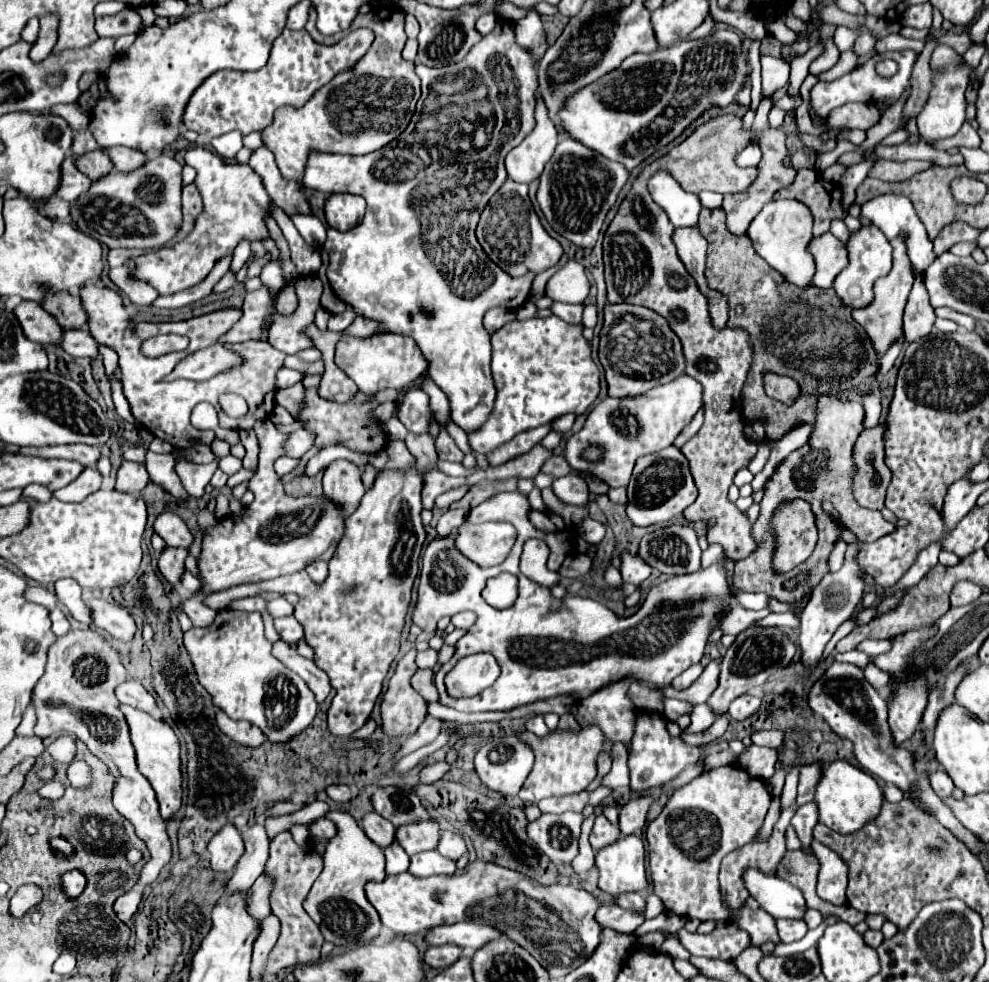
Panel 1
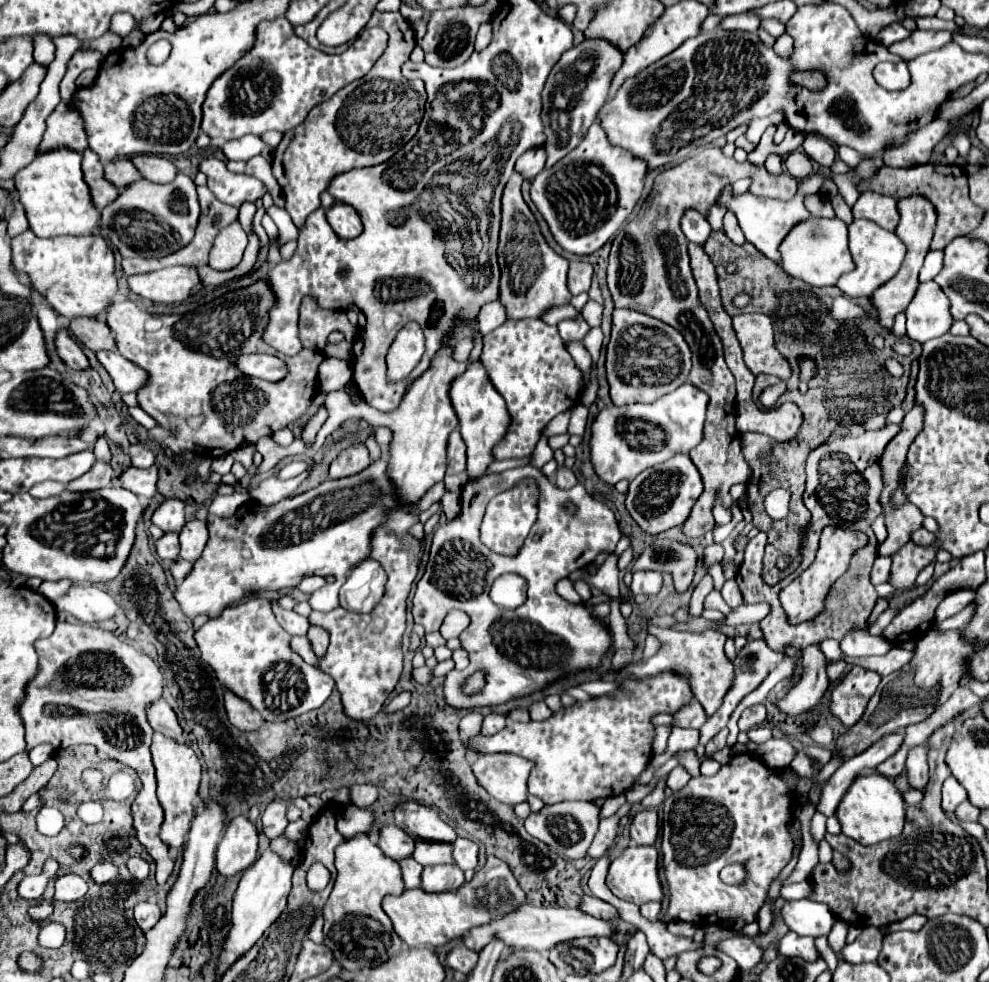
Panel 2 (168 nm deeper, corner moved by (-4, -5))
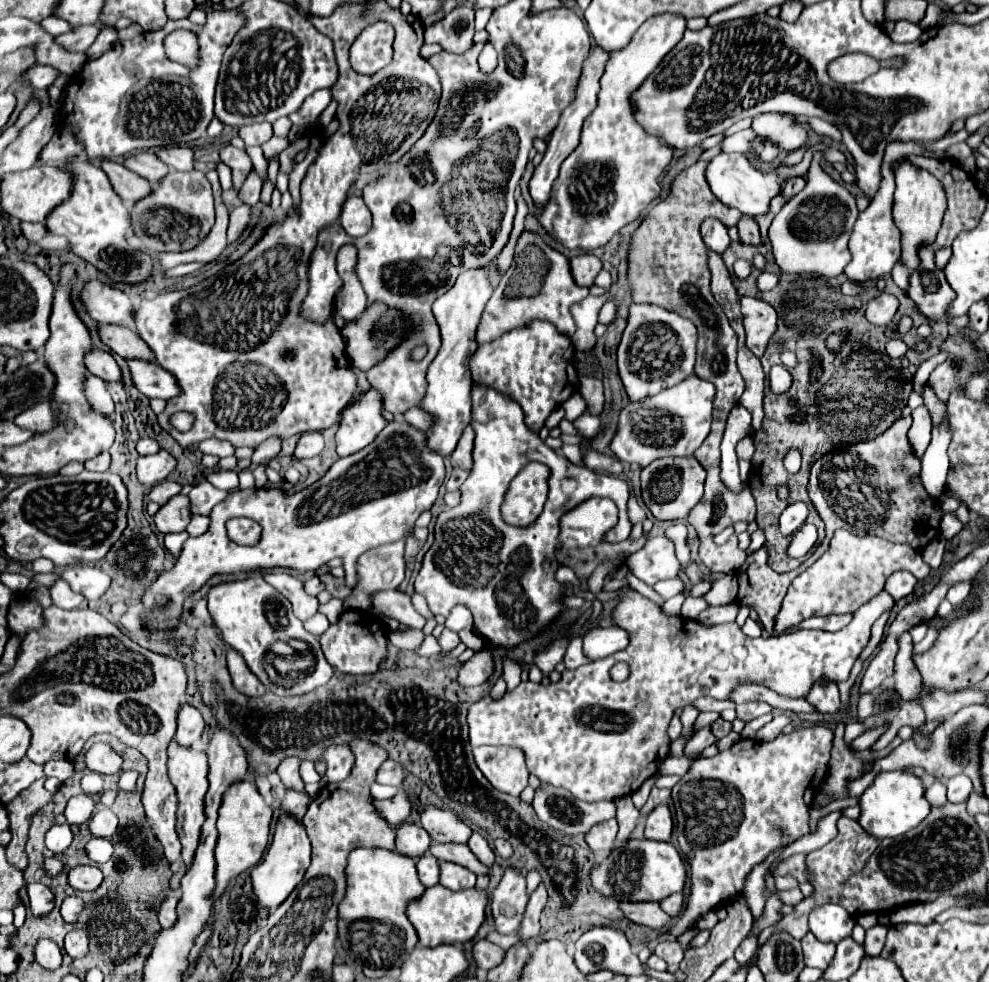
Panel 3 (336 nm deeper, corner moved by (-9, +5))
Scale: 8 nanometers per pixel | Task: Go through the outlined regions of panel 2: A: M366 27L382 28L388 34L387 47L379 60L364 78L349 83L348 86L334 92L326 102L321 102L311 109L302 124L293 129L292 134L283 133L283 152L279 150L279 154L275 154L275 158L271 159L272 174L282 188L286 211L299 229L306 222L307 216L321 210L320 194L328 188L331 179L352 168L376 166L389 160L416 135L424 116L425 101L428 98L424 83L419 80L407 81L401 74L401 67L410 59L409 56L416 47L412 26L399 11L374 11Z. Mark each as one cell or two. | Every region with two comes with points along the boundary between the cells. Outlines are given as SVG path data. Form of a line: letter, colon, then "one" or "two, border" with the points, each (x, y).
A: one

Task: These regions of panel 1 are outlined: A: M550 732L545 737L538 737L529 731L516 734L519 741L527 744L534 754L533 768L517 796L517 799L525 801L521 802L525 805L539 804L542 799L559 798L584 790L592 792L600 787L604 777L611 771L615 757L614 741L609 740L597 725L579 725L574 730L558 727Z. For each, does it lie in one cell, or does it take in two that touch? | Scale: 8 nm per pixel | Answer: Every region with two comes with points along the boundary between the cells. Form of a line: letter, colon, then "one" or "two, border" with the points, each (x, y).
A: two, border (613, 757), (603, 752), (596, 759), (596, 774), (585, 787), (586, 789)

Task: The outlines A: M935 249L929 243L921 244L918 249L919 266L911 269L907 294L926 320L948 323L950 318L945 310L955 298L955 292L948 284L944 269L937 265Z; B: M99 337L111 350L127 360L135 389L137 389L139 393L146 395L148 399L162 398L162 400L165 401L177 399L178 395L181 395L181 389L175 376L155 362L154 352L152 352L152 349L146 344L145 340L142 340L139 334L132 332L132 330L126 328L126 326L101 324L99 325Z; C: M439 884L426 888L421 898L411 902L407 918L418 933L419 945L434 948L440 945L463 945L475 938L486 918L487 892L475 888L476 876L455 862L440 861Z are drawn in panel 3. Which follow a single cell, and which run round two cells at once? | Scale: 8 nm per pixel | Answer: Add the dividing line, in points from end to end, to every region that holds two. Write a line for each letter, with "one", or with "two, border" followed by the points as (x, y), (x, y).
A: one
B: two, border (127, 361), (130, 358), (154, 361)
C: two, border (439, 884), (441, 883), (454, 891), (474, 887)

